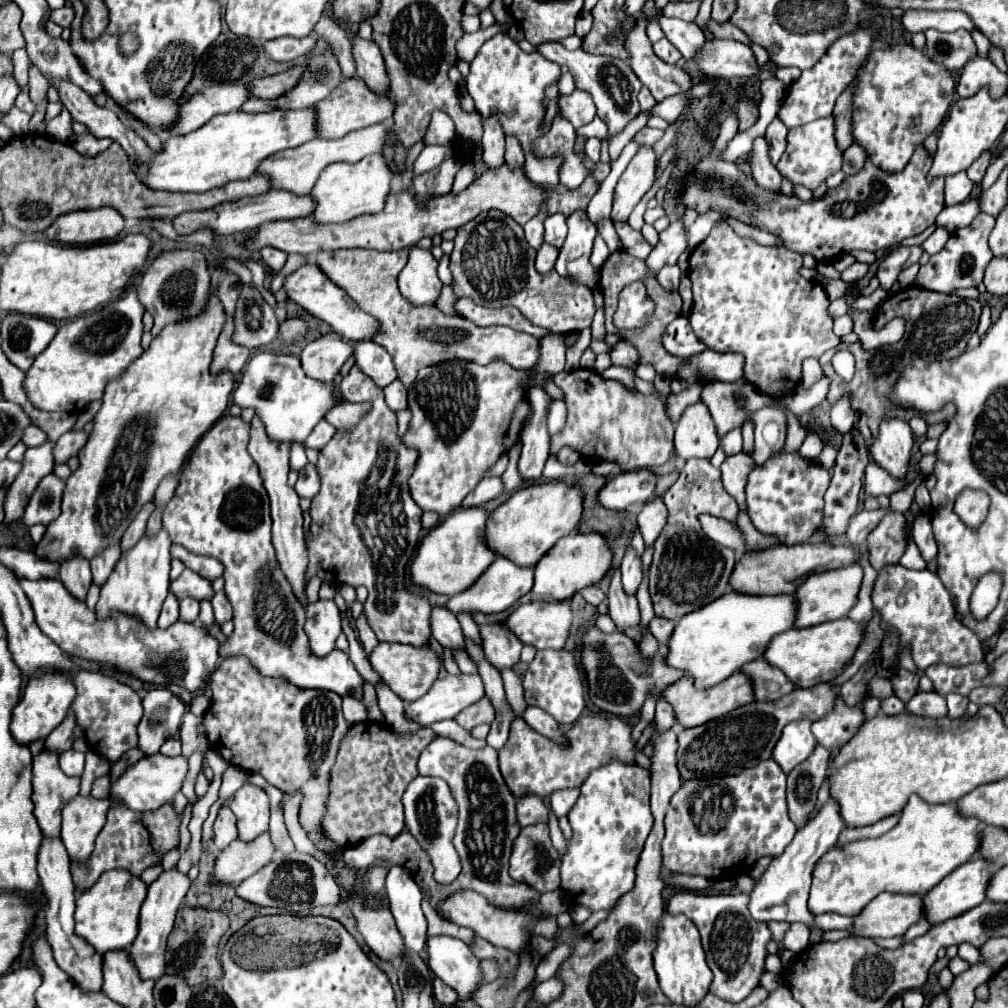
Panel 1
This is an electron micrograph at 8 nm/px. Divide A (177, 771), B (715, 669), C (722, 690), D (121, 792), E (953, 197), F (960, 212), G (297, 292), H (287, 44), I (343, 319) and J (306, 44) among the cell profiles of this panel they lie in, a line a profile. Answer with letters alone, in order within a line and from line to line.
A D
B
C
E
F
G I
H J

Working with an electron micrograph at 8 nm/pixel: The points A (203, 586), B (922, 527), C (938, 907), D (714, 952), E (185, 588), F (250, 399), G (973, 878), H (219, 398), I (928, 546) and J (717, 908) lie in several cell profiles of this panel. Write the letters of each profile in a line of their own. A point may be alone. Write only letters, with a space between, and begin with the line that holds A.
A E
B I
C G
D J
F
H

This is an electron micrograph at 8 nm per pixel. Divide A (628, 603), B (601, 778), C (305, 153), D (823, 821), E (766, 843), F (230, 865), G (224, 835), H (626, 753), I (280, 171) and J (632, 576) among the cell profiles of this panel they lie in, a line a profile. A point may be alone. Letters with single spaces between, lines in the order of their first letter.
A
B
C I
D
E
F
G
H
J

